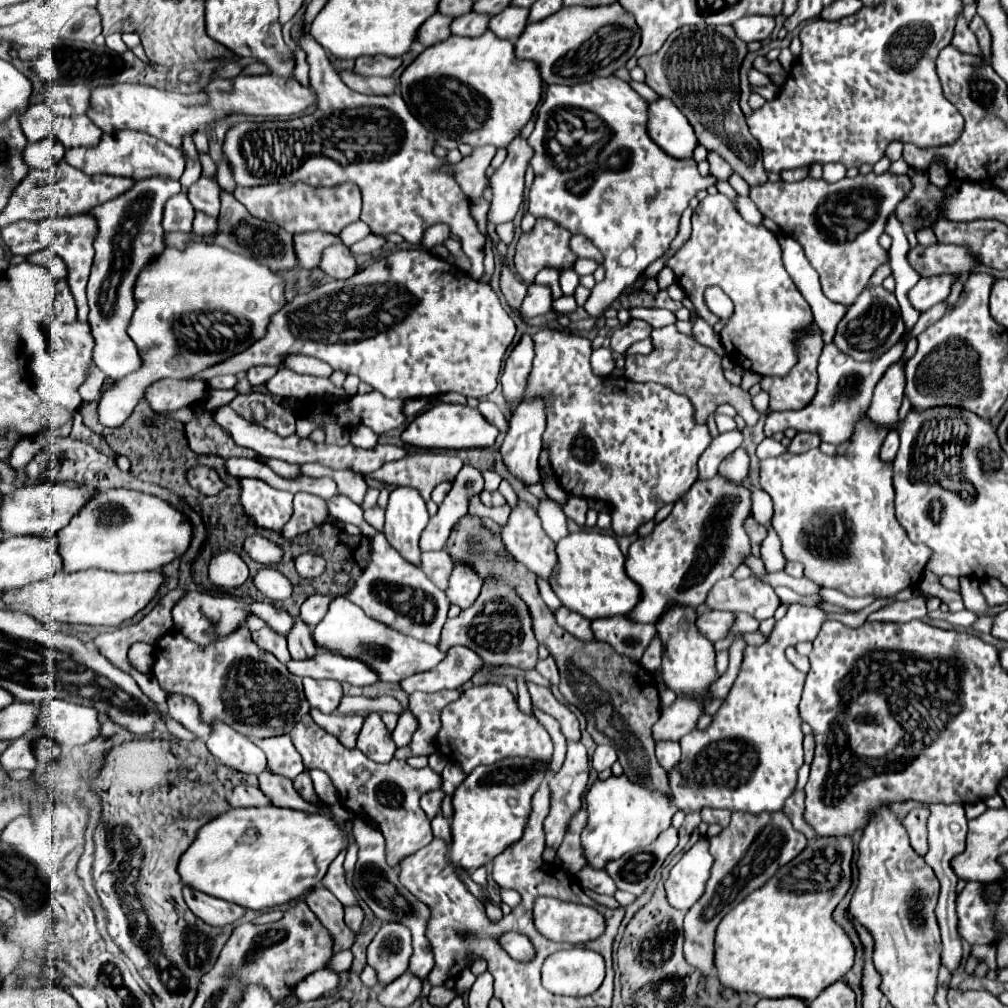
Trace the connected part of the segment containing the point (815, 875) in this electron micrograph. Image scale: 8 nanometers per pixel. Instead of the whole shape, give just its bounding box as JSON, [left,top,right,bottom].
[715,838,855,1002]

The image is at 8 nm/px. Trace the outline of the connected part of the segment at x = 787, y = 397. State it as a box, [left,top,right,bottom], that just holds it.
[761,324,821,410]

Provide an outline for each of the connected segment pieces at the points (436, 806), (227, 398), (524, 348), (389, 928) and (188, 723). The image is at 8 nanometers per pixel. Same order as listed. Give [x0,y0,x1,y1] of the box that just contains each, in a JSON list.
[[419,790,445,818],[203,388,236,410],[501,334,535,412],[367,922,411,986],[167,694,211,740]]

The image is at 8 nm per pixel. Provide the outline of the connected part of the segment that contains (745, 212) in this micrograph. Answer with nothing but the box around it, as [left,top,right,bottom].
[735,194,761,224]

